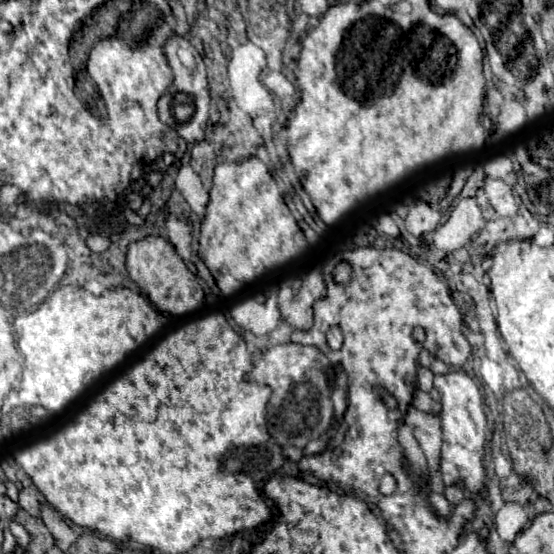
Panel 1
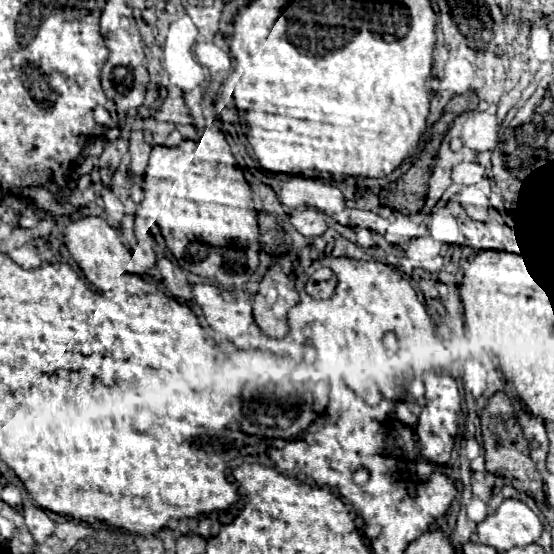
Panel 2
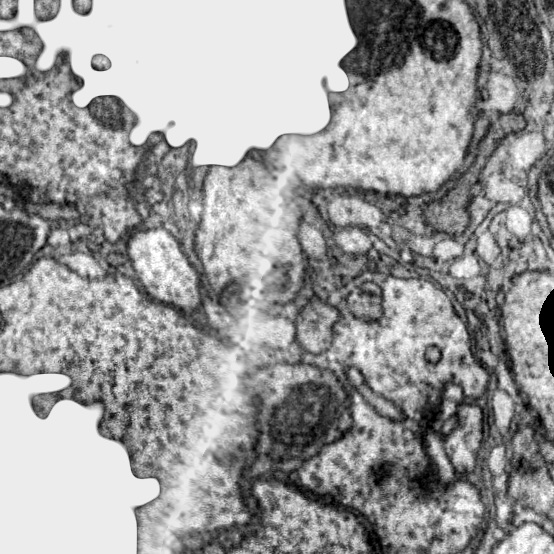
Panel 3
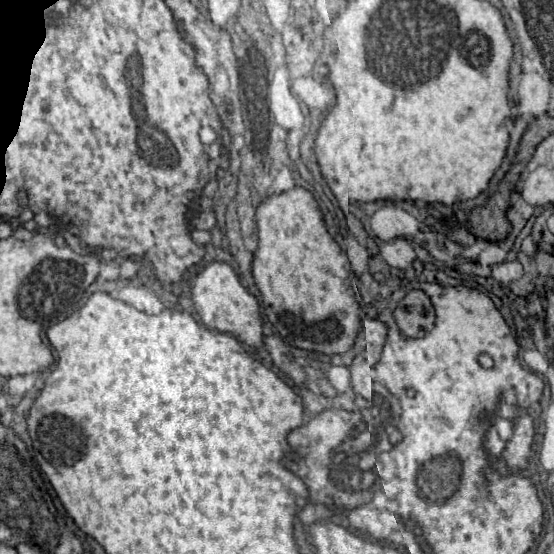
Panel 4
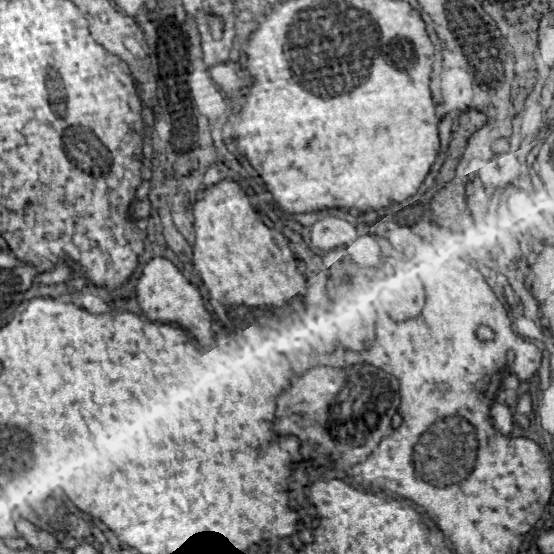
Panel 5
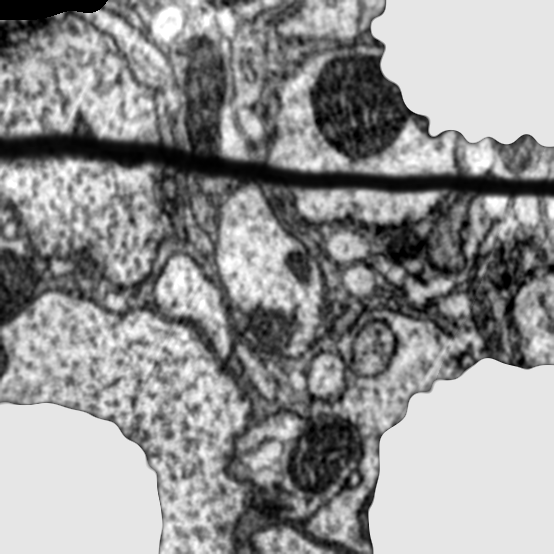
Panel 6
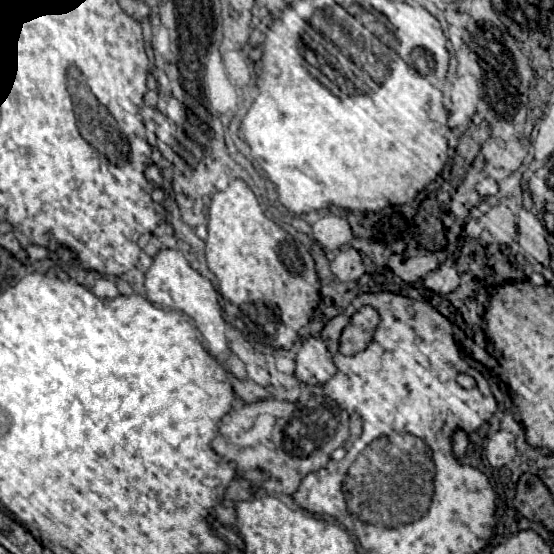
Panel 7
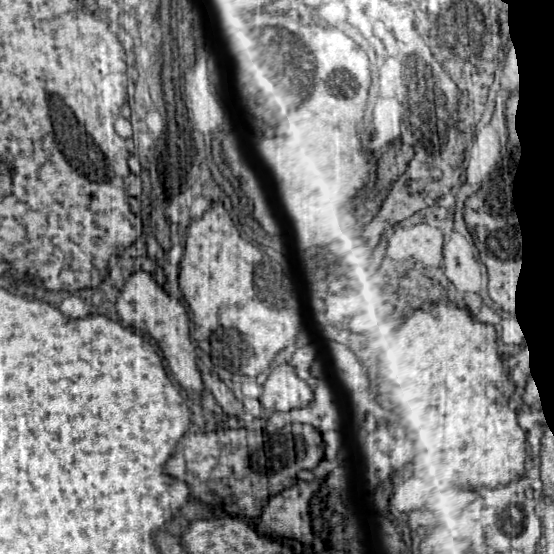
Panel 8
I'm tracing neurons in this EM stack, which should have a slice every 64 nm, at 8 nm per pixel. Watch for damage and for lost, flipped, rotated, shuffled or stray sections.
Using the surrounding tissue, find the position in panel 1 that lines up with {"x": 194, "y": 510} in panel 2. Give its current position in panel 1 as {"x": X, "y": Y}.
{"x": 222, "y": 529}

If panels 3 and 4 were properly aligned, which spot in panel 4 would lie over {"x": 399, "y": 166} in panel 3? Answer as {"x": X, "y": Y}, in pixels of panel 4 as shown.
{"x": 440, "y": 173}

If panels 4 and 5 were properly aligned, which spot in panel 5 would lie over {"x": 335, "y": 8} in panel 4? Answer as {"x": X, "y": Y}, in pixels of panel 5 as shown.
{"x": 256, "y": 21}

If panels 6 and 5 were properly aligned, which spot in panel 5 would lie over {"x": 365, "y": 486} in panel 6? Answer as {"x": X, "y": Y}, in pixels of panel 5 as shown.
{"x": 406, "y": 433}

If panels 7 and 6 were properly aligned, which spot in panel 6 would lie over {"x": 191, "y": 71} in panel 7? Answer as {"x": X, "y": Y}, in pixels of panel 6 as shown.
{"x": 200, "y": 131}

